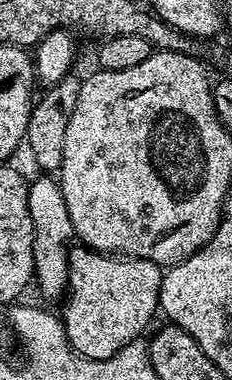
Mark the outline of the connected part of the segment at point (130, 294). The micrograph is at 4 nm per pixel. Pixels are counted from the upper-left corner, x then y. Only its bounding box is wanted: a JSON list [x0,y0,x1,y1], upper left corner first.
[65,249,163,361]

